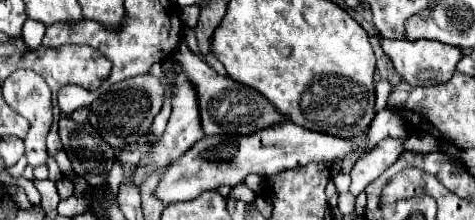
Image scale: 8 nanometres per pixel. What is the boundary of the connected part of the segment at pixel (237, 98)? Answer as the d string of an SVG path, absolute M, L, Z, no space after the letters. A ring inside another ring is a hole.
M179 43L173 57L177 61L181 61L183 75L187 79L191 79L193 85L197 87L201 125L203 125L205 135L249 135L261 127L267 129L269 125L287 121L259 91L255 91L247 85L241 85L241 83L233 81L231 77L219 75L213 67L209 67L203 59L199 59L199 55L189 51L189 47L185 43Z

